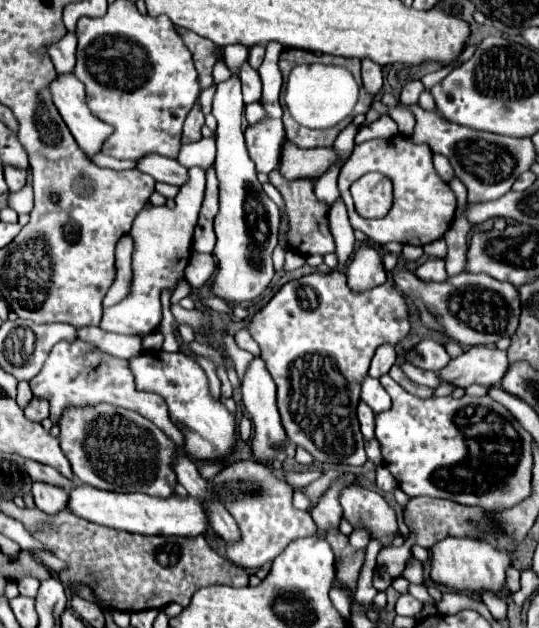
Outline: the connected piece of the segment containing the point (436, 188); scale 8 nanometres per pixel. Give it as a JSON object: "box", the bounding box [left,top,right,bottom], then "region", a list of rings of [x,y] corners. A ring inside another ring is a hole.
{"box":[338,136,456,246],"region":[[[396,136],[390,142],[370,140],[370,142],[362,142],[362,144],[354,146],[352,156],[340,170],[338,190],[348,208],[352,228],[364,232],[374,244],[398,242],[398,244],[424,246],[424,244],[434,242],[440,236],[444,236],[454,220],[456,196],[450,190],[450,186],[446,182],[442,182],[442,178],[436,174],[436,170],[432,166],[430,148],[426,144],[416,146],[404,136]],[[368,172],[380,172],[380,174],[388,176],[394,186],[394,204],[392,204],[390,212],[378,220],[360,218],[358,212],[354,210],[352,196],[350,196],[350,184]]]}

